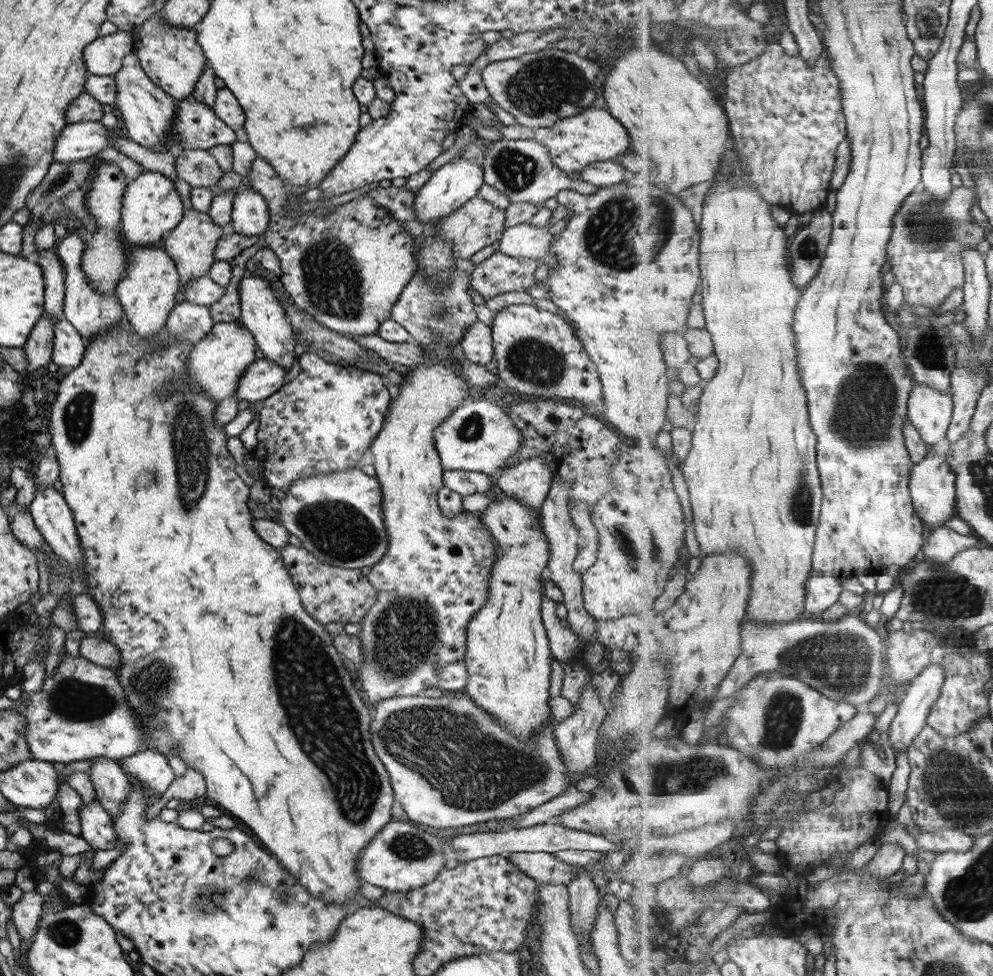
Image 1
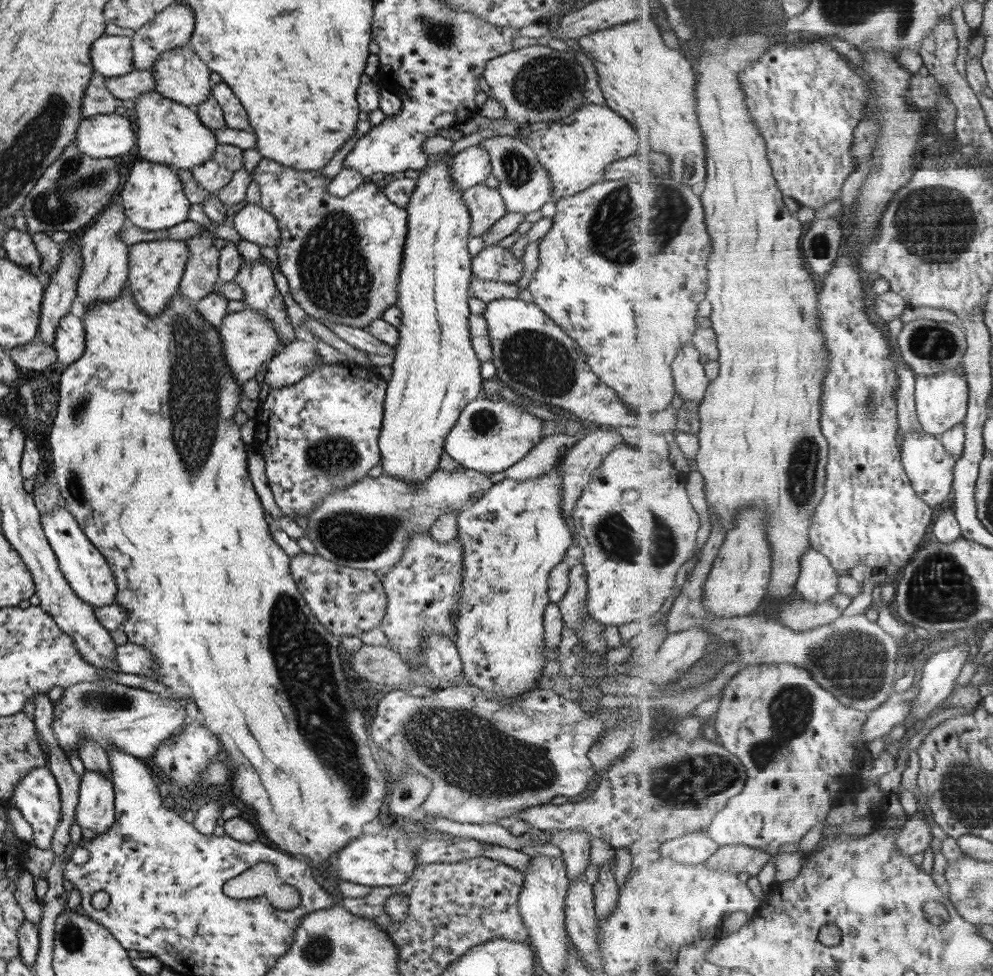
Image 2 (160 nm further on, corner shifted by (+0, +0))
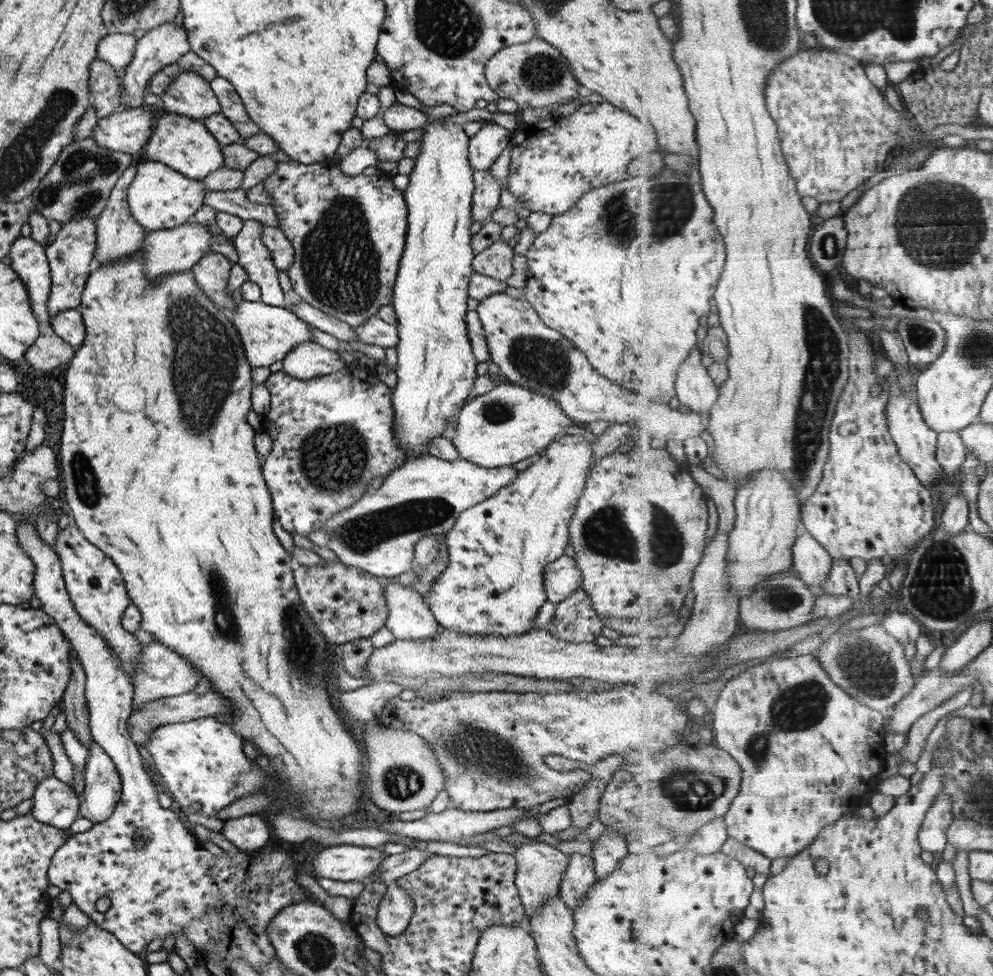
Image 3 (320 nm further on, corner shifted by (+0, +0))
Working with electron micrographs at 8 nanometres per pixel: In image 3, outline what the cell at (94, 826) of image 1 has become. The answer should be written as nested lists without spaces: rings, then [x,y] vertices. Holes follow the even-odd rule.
[[[93,740],[84,764],[83,794],[79,797],[78,816],[101,824],[114,809],[120,795],[120,776],[112,760]]]

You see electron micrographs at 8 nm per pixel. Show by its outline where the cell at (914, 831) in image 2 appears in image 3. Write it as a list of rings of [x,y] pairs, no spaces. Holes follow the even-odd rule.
[[[941,792],[934,805],[927,811],[925,822],[919,831],[919,844],[923,851],[942,857],[947,848],[947,829],[953,821],[952,796]]]

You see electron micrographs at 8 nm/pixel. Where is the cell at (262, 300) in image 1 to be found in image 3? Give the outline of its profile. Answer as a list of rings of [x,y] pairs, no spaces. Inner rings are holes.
[[[242,220],[242,227],[232,238],[231,242],[238,256],[237,264],[247,272],[249,281],[259,285],[259,301],[263,302],[263,304],[268,304],[274,307],[286,307],[283,293],[281,293],[281,288],[277,281],[277,270],[272,263],[272,258],[268,248],[263,246],[263,241],[261,240],[261,229],[262,223],[257,220]]]

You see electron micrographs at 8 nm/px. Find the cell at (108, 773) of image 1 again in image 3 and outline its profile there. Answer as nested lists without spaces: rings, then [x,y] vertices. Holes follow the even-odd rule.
[[[71,646],[69,647],[69,650],[70,679],[62,694],[61,706],[65,712],[66,726],[73,731],[75,738],[77,738],[77,740],[83,744],[87,750],[89,750],[92,738],[88,727],[88,708],[86,707],[86,700],[84,697],[85,675],[82,666],[79,664],[79,659],[75,654],[75,651]]]

